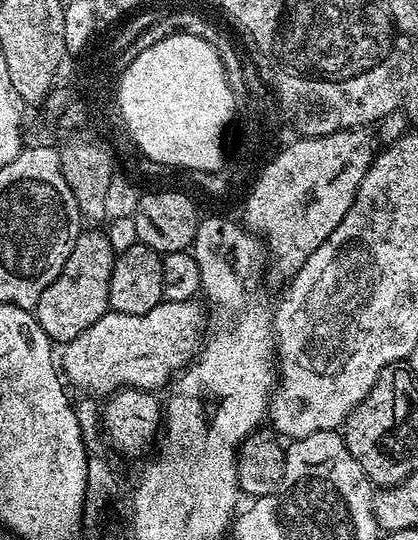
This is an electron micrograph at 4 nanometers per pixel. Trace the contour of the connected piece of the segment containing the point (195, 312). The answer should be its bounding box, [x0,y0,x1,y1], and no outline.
[59,299,207,398]

